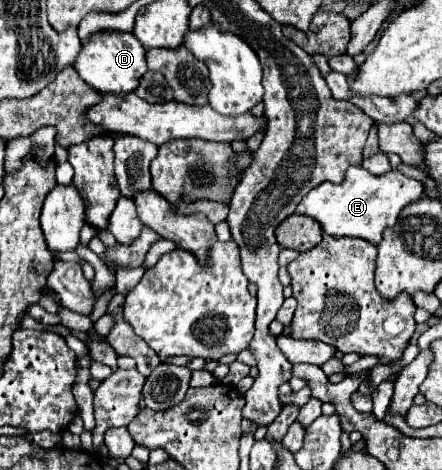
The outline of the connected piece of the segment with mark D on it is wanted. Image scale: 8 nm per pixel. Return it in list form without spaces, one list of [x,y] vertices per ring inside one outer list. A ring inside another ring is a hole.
[[[105,31],[95,35],[89,43],[83,45],[75,69],[83,81],[87,81],[95,91],[101,95],[113,93],[117,97],[125,97],[139,87],[141,75],[145,75],[147,61],[145,61],[145,47],[137,41],[133,33],[119,33],[119,31]]]

